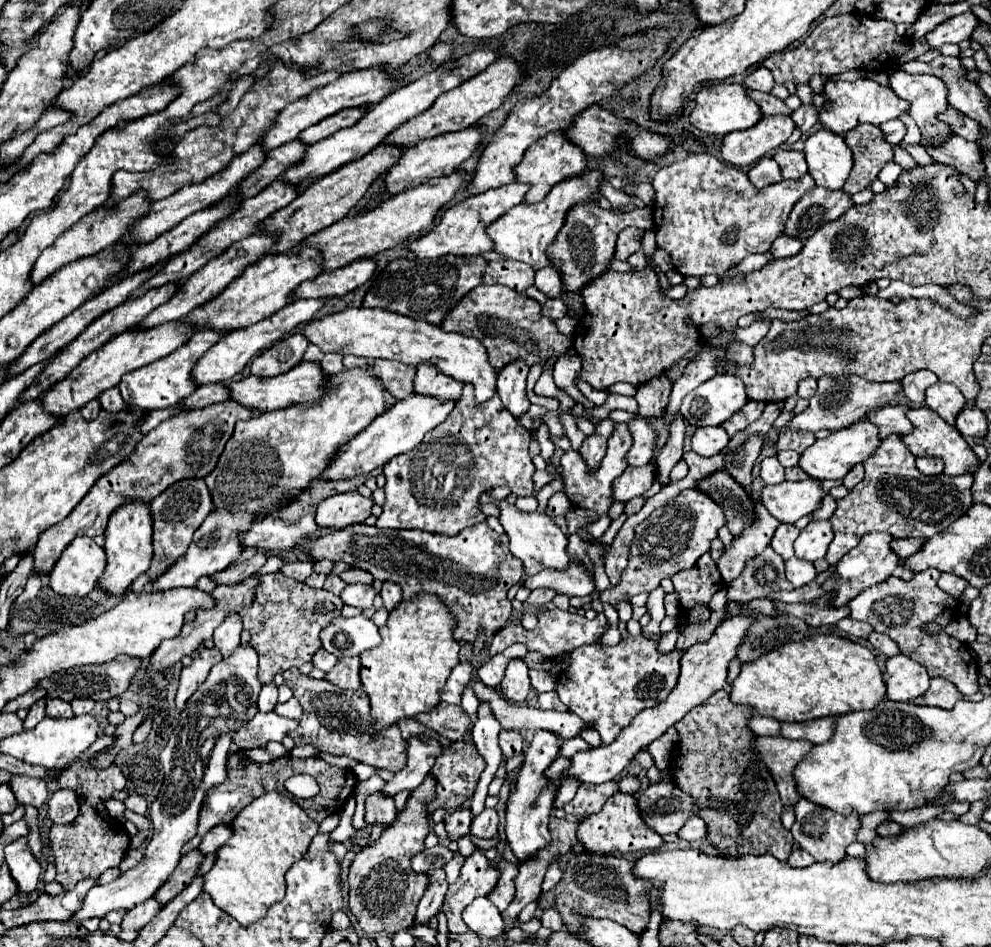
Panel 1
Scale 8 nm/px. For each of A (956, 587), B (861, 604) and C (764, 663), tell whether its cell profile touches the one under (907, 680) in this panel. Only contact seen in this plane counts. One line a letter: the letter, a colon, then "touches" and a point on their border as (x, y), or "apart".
A: apart
B: touches (918, 663)
C: touches (884, 685)

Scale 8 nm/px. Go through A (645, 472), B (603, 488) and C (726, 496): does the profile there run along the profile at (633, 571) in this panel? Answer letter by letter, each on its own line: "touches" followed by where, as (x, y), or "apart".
A: apart
B: apart
C: touches (714, 501)

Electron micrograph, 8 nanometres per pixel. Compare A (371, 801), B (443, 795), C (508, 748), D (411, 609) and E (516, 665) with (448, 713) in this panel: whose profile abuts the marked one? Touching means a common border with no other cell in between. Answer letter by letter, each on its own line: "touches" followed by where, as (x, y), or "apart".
A: apart
B: touches (460, 739)
C: apart
D: touches (428, 712)
E: apart

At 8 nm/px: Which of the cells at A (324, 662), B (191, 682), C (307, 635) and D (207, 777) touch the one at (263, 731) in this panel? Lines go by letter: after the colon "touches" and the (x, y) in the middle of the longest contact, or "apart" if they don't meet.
A: apart
B: apart
C: apart
D: touches (243, 725)

